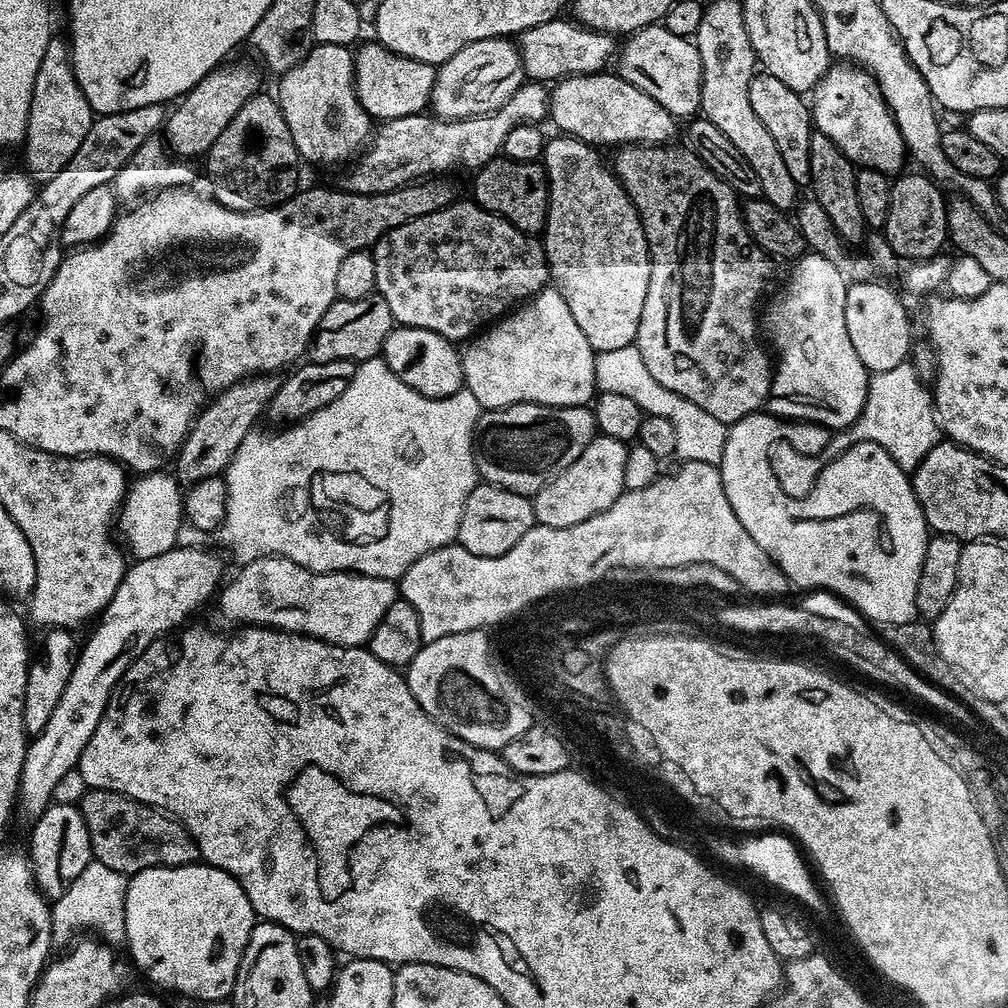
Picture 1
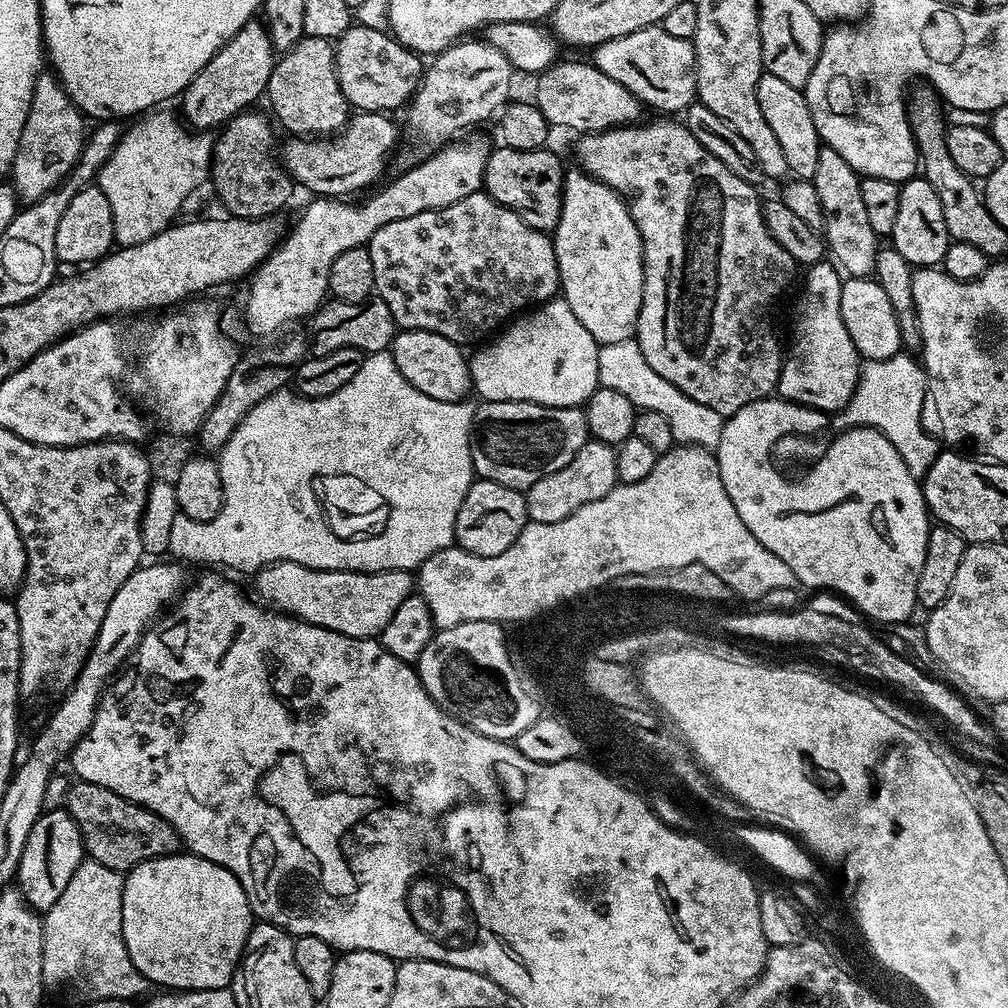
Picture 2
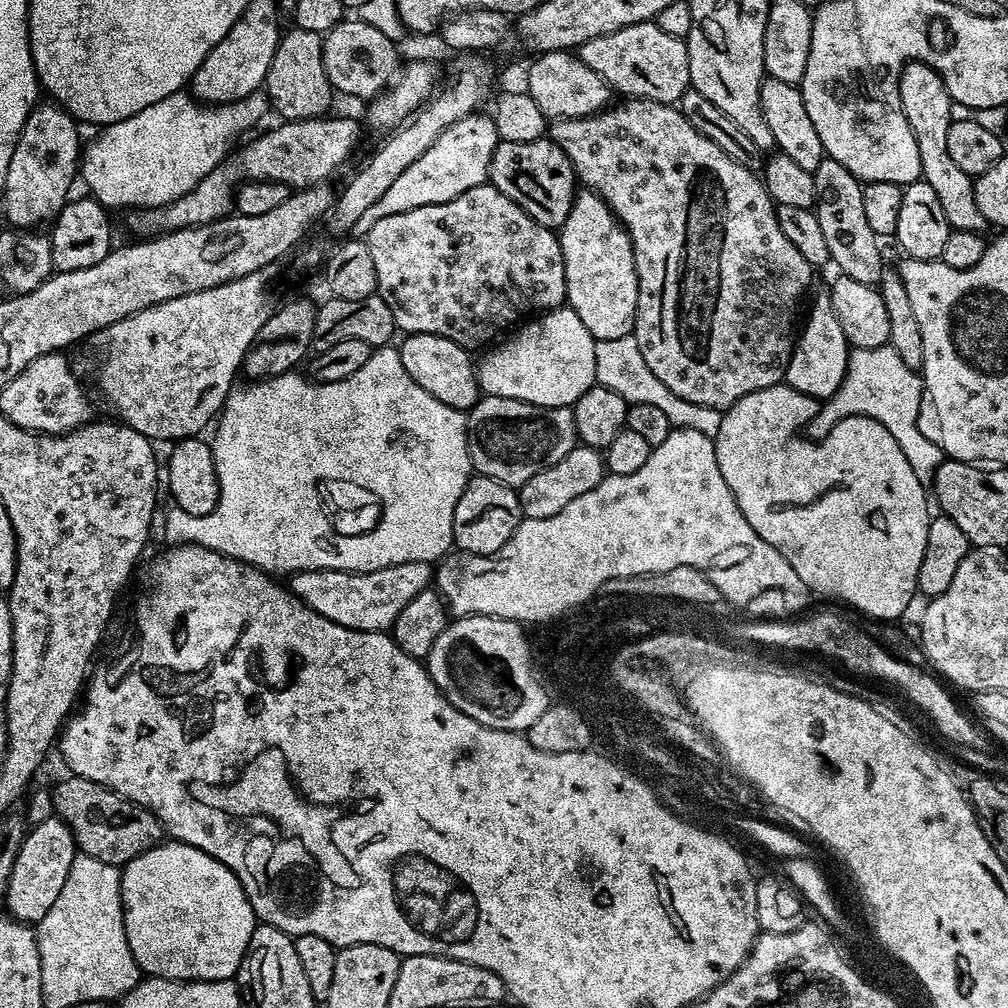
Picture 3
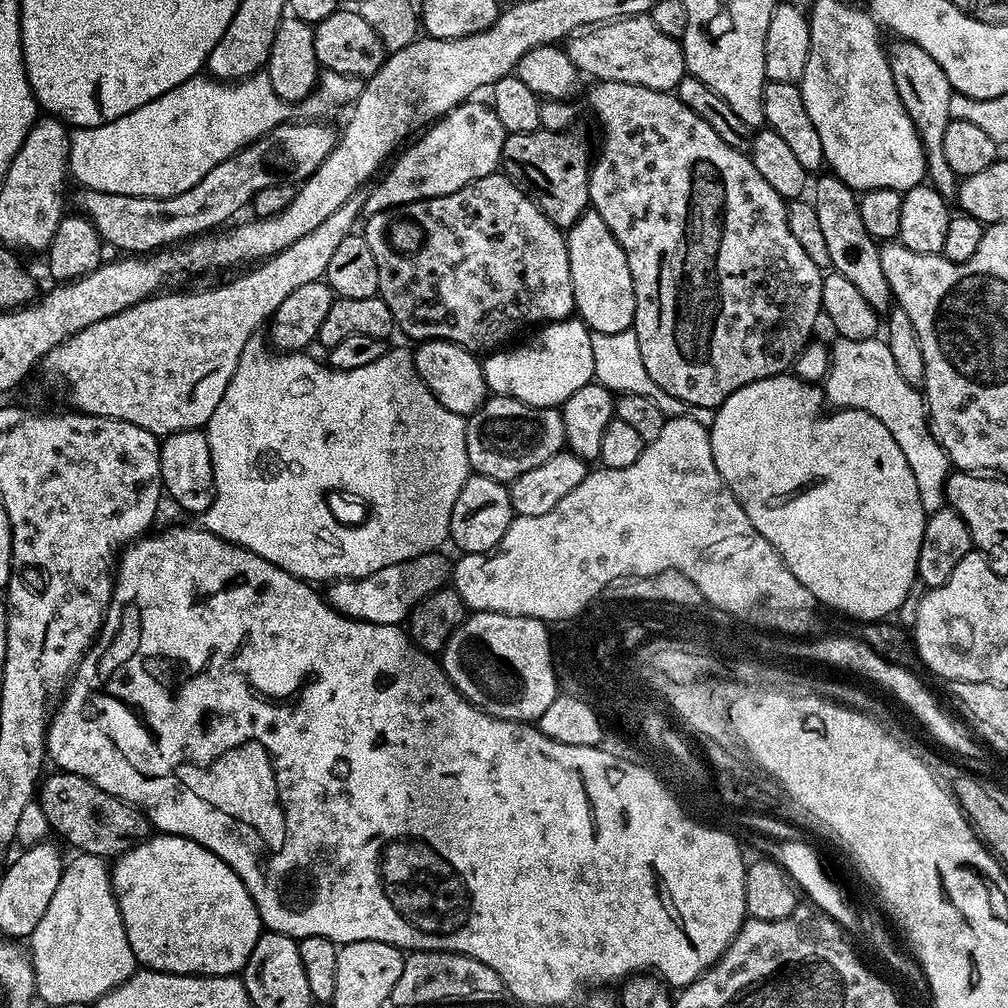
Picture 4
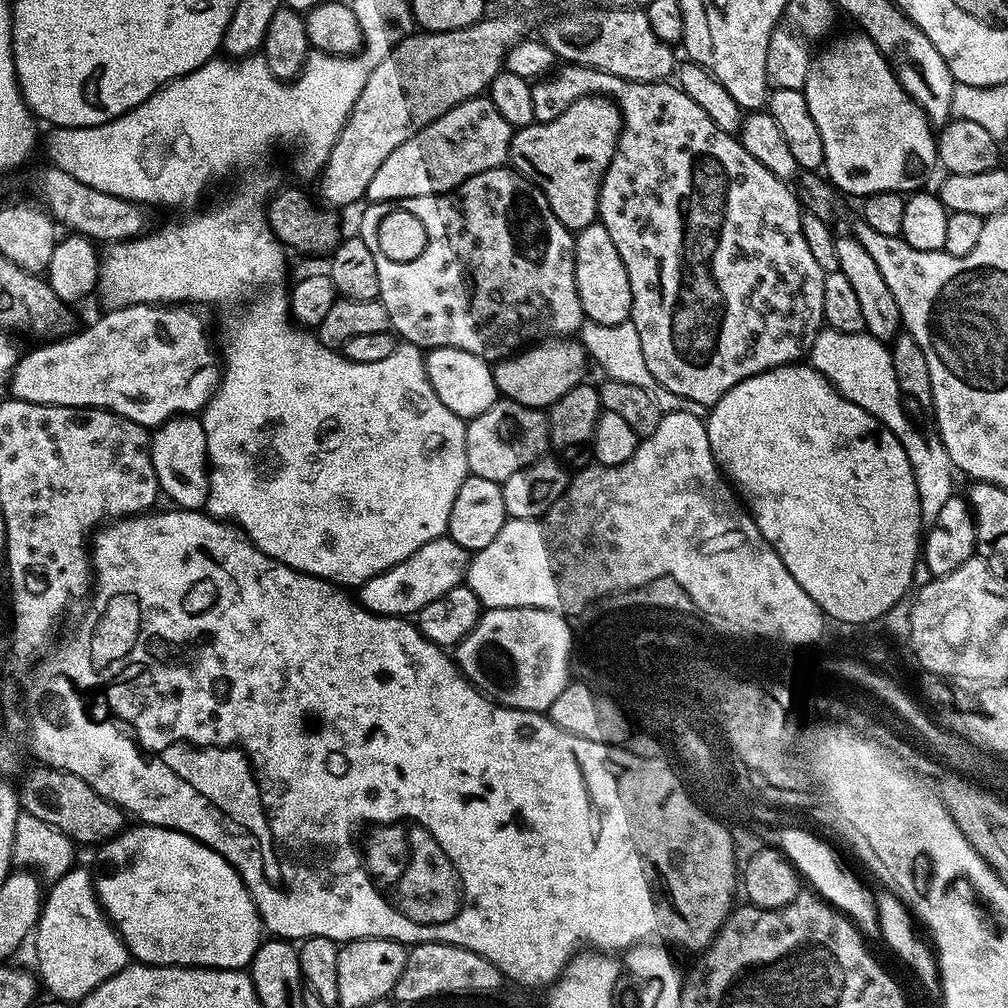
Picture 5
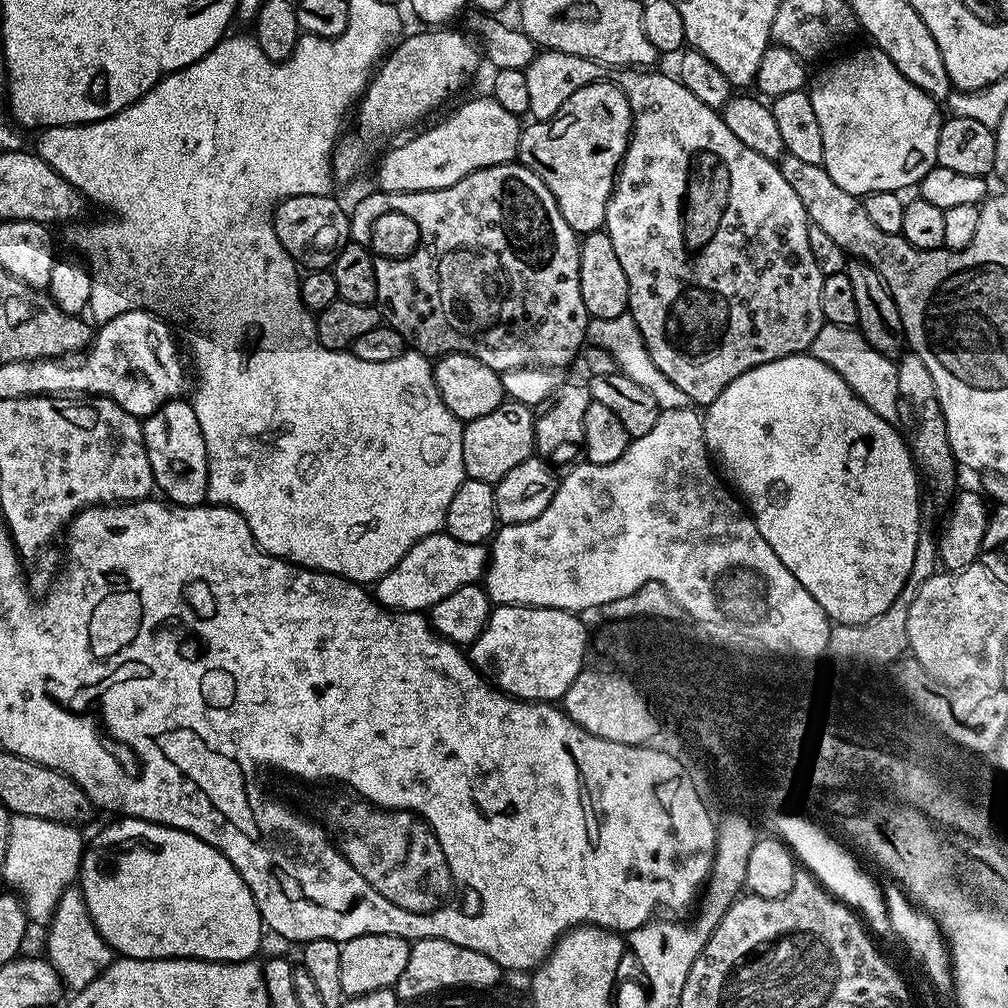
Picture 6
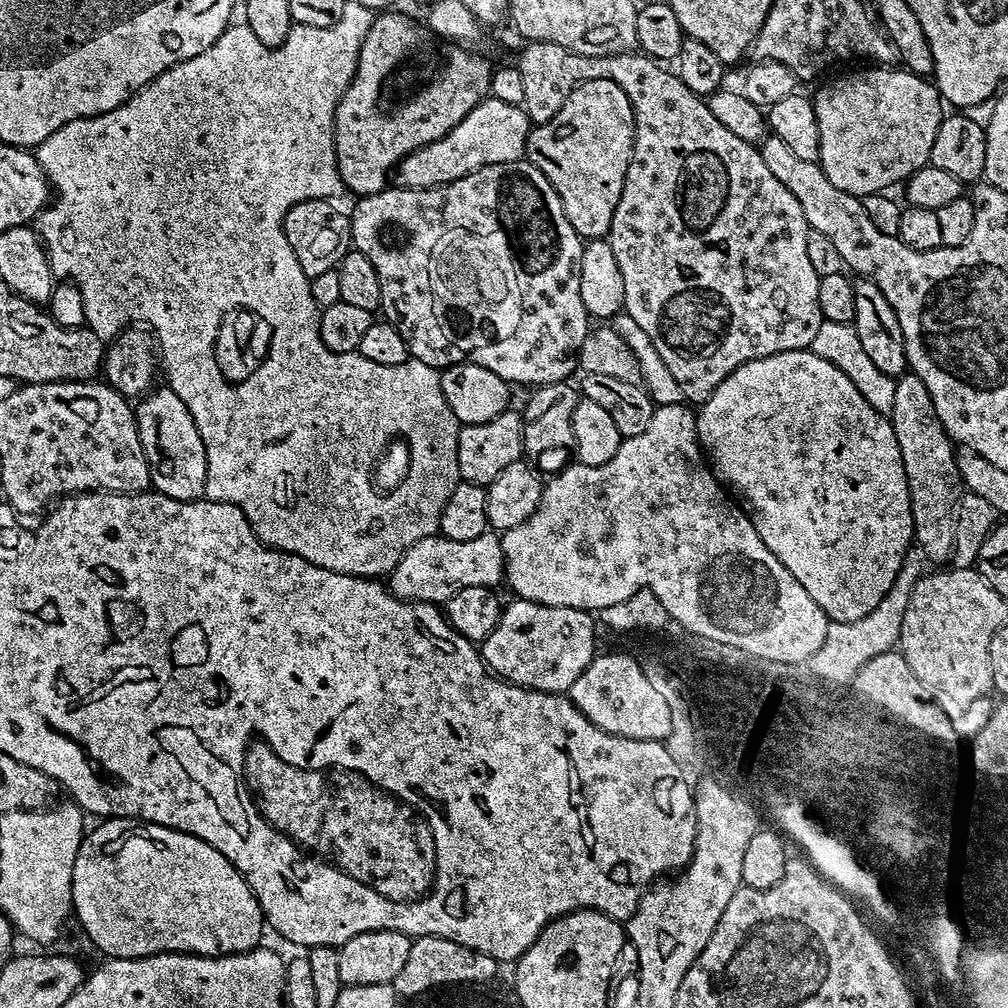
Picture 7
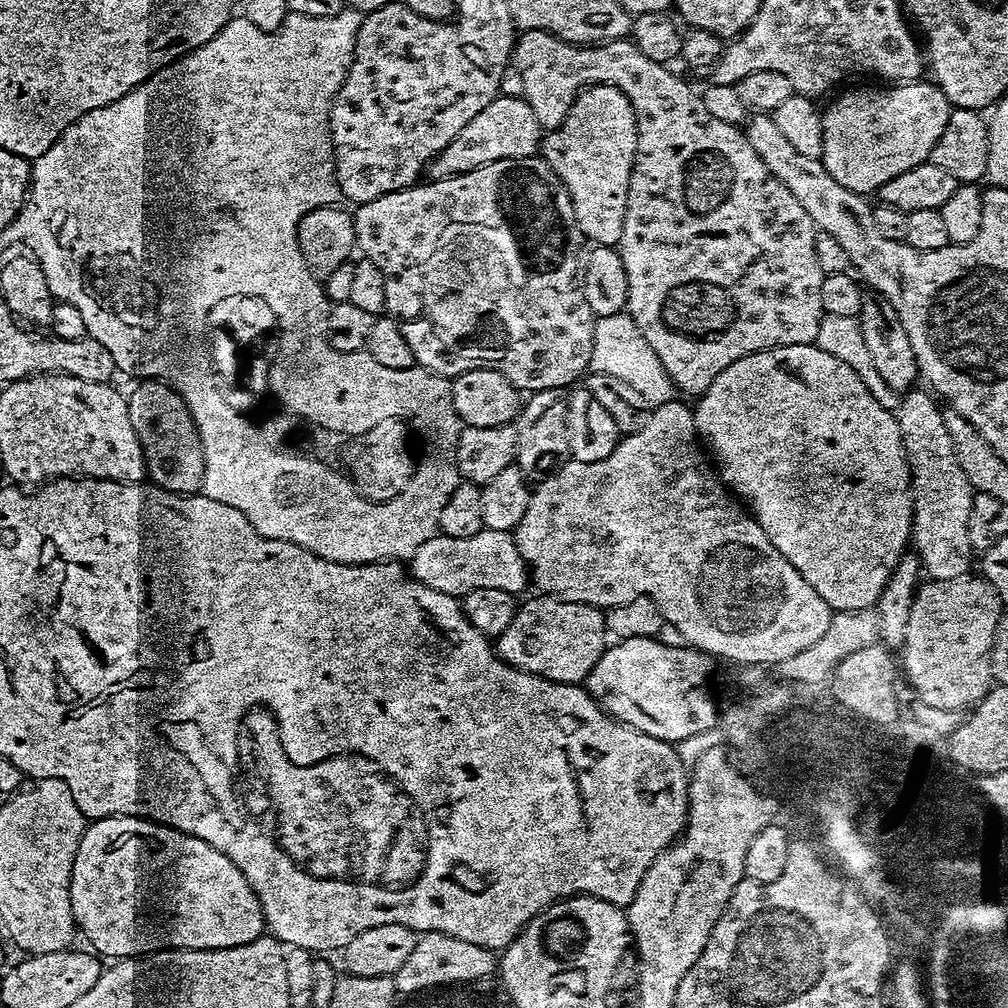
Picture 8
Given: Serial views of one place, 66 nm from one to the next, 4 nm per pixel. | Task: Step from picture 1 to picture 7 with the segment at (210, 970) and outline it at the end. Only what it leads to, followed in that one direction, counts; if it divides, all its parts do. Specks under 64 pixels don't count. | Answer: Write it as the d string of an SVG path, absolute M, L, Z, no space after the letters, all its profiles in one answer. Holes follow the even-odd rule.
M108 818L96 829L89 831L78 850L78 858L74 858L74 874L72 875L72 907L76 918L80 918L85 932L92 938L92 944L103 955L118 960L137 960L143 956L156 956L159 952L191 952L193 956L231 956L233 952L250 952L261 943L260 935L266 932L264 912L256 895L252 893L244 875L223 856L214 846L205 840L199 840L190 832L177 832L161 824L154 824L139 818Z

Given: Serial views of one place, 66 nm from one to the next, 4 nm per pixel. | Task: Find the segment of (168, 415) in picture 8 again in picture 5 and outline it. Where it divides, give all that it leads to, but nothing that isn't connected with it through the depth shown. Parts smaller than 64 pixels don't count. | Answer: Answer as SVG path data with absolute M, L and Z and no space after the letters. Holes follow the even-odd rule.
M195 415L176 416L160 425L151 433L150 443L152 445L152 465L156 471L156 481L160 483L161 493L172 499L171 503L177 508L191 508L200 510L208 502L208 447L206 446L206 430L203 419Z

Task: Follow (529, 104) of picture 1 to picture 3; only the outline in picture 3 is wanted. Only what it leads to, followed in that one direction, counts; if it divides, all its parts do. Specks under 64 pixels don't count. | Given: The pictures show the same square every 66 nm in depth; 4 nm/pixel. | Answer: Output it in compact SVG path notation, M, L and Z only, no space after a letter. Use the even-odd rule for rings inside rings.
M334 116L319 120L280 122L277 128L262 133L253 144L245 148L237 147L225 156L217 168L210 170L210 174L206 174L206 178L202 178L202 182L198 182L198 186L191 188L182 198L151 210L129 211L129 226L137 232L137 237L151 238L221 220L223 216L233 215L236 189L242 184L258 180L266 180L270 184L287 184L292 190L323 185L351 158L360 140L360 128L350 117Z

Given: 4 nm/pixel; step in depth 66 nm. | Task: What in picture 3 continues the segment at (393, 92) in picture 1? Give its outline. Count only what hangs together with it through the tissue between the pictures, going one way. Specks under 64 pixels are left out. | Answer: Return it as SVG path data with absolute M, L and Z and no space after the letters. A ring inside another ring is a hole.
M345 18L329 32L323 33L322 60L328 81L333 89L344 96L357 96L363 102L371 101L392 83L401 67L402 59L396 53L397 41L386 38L382 30L362 18Z

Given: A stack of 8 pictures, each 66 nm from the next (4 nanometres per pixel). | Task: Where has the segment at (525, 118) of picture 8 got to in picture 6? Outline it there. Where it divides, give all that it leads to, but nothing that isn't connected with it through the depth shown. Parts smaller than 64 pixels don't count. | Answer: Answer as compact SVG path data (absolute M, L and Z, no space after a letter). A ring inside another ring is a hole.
M485 94L477 100L468 100L461 108L456 108L445 120L437 122L433 128L420 132L409 138L405 144L392 148L380 160L380 169L376 172L376 180L381 192L425 192L426 190L442 190L446 186L454 186L454 182L462 182L466 174L474 170L482 170L499 164L510 164L517 159L520 150L520 134L522 124L518 116L506 110L491 95Z

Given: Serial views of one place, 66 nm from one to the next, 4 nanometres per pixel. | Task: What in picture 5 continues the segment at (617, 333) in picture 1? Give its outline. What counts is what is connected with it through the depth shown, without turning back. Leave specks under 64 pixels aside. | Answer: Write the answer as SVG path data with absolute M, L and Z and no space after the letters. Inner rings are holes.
M599 222L575 233L576 242L576 289L582 302L585 317L606 326L627 321L632 315L630 278L626 278L626 266L614 247L606 226Z

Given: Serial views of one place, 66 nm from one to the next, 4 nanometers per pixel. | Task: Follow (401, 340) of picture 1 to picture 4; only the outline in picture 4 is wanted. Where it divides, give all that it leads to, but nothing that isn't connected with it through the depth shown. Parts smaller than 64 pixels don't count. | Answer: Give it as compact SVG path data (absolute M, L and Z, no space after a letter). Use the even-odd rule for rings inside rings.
M426 340L415 349L414 363L416 374L424 385L454 414L469 417L483 406L489 399L488 383L484 377L483 363L478 359L477 353L459 348L449 340Z

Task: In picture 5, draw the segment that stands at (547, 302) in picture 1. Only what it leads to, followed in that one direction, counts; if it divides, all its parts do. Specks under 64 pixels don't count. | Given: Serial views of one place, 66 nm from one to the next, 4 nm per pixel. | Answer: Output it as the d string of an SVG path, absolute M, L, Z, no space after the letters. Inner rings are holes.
M548 338L543 342L536 342L523 350L499 361L493 367L494 382L497 393L501 397L525 404L531 408L547 409L566 390L581 383L584 376L584 360L586 353L579 339L576 338Z

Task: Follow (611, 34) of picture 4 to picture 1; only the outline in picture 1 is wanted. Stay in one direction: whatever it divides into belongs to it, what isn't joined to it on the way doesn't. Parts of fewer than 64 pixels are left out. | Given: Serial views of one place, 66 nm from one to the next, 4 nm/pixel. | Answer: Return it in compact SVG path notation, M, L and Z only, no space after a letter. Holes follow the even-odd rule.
M663 23L648 24L627 37L625 44L621 43L618 55L614 60L614 68L622 79L630 82L630 86L638 86L642 94L650 94L654 102L658 102L671 116L677 118L692 118L700 112L700 91L702 90L702 58L698 54L695 43L687 36L670 34Z

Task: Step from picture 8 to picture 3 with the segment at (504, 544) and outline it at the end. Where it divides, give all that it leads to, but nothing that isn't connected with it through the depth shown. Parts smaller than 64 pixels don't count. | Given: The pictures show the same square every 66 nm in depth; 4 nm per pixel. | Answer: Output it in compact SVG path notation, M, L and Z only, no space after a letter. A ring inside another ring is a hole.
M402 562L398 566L386 566L382 570L373 572L298 572L291 577L290 590L306 605L308 608L314 609L318 614L322 614L322 618L330 618L330 622L338 622L338 626L346 626L350 630L362 630L363 632L388 632L392 623L398 618L398 614L402 614L403 608L415 598L417 594L422 594L422 590L430 587L434 578L434 570L431 564L426 562Z

